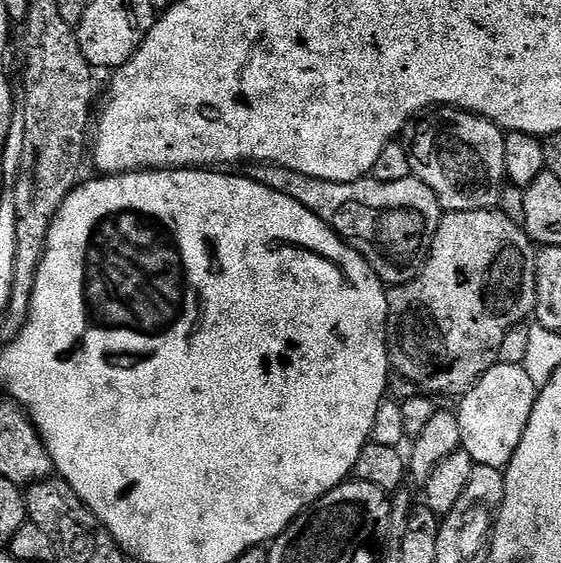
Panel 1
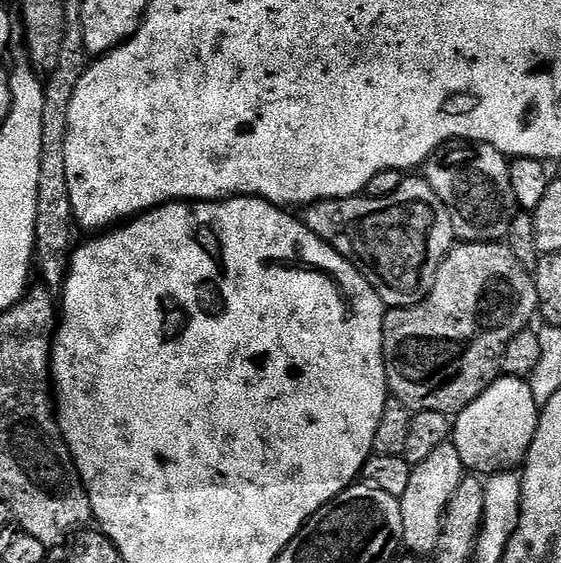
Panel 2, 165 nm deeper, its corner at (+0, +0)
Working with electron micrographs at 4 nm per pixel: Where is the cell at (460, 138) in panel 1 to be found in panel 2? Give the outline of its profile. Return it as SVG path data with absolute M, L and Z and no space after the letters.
M460 142L432 153L427 164L423 165L423 179L450 210L456 235L461 241L491 244L507 237L511 220L518 211L514 190L510 190L509 163L509 157L494 150L494 146Z

